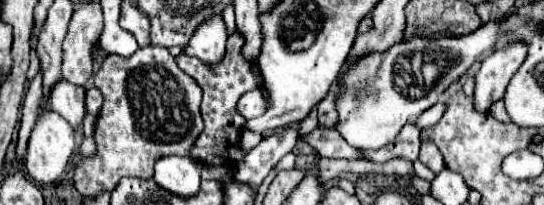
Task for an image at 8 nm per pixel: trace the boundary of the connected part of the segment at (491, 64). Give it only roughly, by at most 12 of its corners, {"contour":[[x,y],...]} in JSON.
{"contour":[[526,43],[486,57],[474,75],[474,109],[488,111],[524,63]]}

